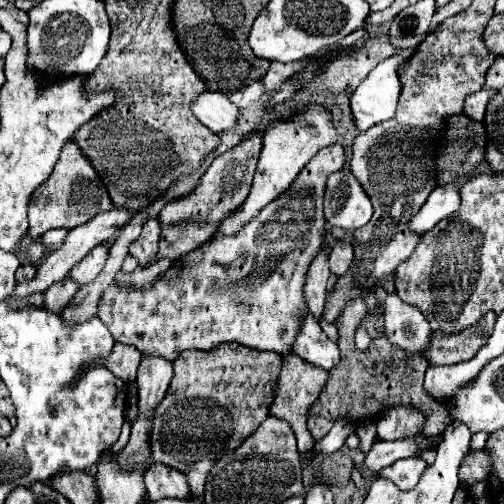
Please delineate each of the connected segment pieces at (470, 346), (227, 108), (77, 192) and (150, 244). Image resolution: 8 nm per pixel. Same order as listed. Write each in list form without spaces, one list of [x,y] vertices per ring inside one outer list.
[[[486,312],[486,316],[482,316],[482,320],[478,320],[478,324],[474,324],[458,334],[444,336],[440,332],[432,332],[432,338],[430,338],[432,342],[428,344],[426,354],[422,354],[422,356],[428,360],[430,366],[466,362],[482,348],[482,344],[486,344],[486,340],[490,338],[490,332],[494,328],[494,322],[496,322],[496,314]]]
[[[206,90],[202,96],[192,100],[192,114],[212,132],[232,130],[238,122],[240,110],[222,94]]]
[[[72,140],[62,146],[60,158],[50,174],[50,178],[36,188],[34,198],[28,206],[28,220],[30,220],[30,228],[28,228],[28,236],[32,240],[36,240],[38,236],[42,236],[44,232],[52,230],[52,228],[74,228],[80,226],[88,220],[92,220],[96,214],[110,210],[112,200],[104,188],[104,184],[100,182],[98,174],[94,172],[94,168],[90,166],[90,162],[84,158],[82,152],[78,152],[78,146],[72,144]]]
[[[156,218],[148,220],[142,228],[142,234],[136,242],[132,242],[130,246],[130,256],[134,256],[138,260],[140,268],[152,266],[156,262],[158,256],[158,242],[160,242],[160,230],[162,226],[158,224]]]

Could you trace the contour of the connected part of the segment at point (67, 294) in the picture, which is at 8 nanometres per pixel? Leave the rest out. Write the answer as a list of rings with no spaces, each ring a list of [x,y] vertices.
[[[64,278],[56,284],[52,284],[46,290],[46,310],[48,312],[58,312],[66,306],[68,300],[72,300],[72,296],[78,292],[78,284],[74,284],[74,278]]]

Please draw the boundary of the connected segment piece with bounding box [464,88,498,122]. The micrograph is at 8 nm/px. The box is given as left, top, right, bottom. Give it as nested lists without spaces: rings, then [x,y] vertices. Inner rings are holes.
[[[482,88],[474,94],[470,94],[466,98],[466,106],[464,106],[464,114],[472,120],[484,120],[484,114],[486,114],[486,104],[490,98],[494,98],[498,94],[498,90],[490,90],[490,88]]]

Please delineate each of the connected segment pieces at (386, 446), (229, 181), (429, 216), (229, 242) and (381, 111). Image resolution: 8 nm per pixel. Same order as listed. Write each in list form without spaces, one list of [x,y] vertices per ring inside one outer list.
[[[442,434],[436,436],[414,436],[414,438],[406,438],[406,440],[392,440],[392,442],[384,442],[384,440],[376,440],[372,450],[366,454],[366,470],[370,472],[380,472],[382,468],[390,466],[392,462],[400,460],[400,458],[410,458],[410,456],[418,456],[426,450],[436,448],[442,442]]]
[[[254,132],[250,134],[250,138],[242,140],[232,150],[226,150],[224,154],[216,156],[210,168],[206,170],[206,174],[198,180],[198,186],[190,194],[168,202],[158,214],[158,220],[162,224],[170,224],[170,222],[180,222],[180,220],[190,220],[190,218],[208,218],[210,222],[220,222],[222,218],[226,218],[228,212],[244,204],[250,192],[254,172],[256,172],[260,150],[262,150],[262,134]]]
[[[456,184],[438,186],[420,208],[420,212],[410,220],[410,228],[418,234],[426,234],[432,230],[442,218],[450,216],[458,210],[460,204],[460,188]]]
[[[332,144],[332,146],[326,146],[322,148],[304,168],[302,172],[296,176],[294,184],[290,184],[290,188],[286,192],[282,192],[282,196],[278,196],[278,200],[272,200],[270,204],[266,204],[266,208],[262,208],[262,212],[250,220],[250,224],[246,224],[246,228],[240,228],[240,232],[236,232],[234,236],[222,236],[222,232],[214,234],[212,240],[208,240],[206,244],[198,246],[196,250],[188,252],[186,256],[182,256],[180,260],[174,260],[172,266],[166,270],[166,274],[162,276],[162,280],[158,280],[156,284],[152,284],[150,288],[130,288],[130,286],[120,286],[120,284],[110,284],[100,302],[98,302],[98,318],[108,326],[112,338],[120,344],[132,344],[136,346],[142,354],[156,354],[156,356],[162,356],[170,362],[174,362],[182,352],[186,350],[202,350],[202,352],[208,352],[210,348],[216,348],[218,344],[224,344],[224,342],[238,342],[238,344],[244,344],[248,348],[256,348],[256,350],[272,350],[272,352],[278,352],[278,354],[284,354],[284,352],[290,352],[292,344],[294,344],[294,338],[298,334],[298,320],[300,316],[306,312],[306,302],[304,302],[304,280],[306,280],[306,272],[308,272],[308,266],[310,262],[314,260],[314,256],[322,250],[322,242],[324,242],[324,236],[326,236],[326,220],[324,220],[324,212],[322,212],[322,198],[324,198],[324,190],[326,190],[326,180],[332,172],[340,170],[346,162],[346,154],[344,154],[344,148],[340,144]]]
[[[402,50],[400,54],[392,56],[392,58],[386,58],[384,62],[380,62],[370,74],[368,78],[354,90],[352,98],[350,98],[350,108],[352,108],[352,118],[354,118],[354,126],[364,132],[368,130],[370,126],[382,122],[382,120],[390,120],[394,116],[394,110],[396,110],[396,102],[398,102],[398,96],[400,96],[400,90],[402,90],[402,84],[400,84],[400,74],[398,74],[398,68],[410,60],[410,56],[414,54],[414,50]]]

